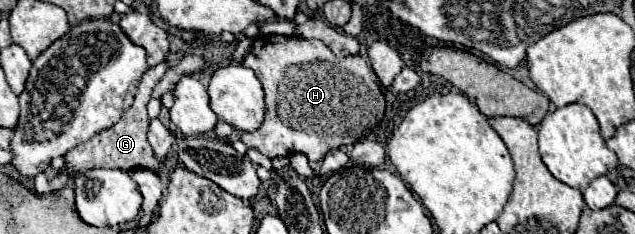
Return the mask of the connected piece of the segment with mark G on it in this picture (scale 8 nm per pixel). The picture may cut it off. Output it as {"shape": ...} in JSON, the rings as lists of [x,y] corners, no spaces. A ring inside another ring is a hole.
{"shape":[[[160,62],[158,66],[150,68],[150,70],[142,76],[142,80],[140,80],[140,84],[138,84],[138,92],[136,92],[136,96],[134,96],[134,102],[132,102],[132,106],[130,106],[128,110],[124,110],[122,118],[120,118],[114,126],[98,132],[96,136],[92,136],[90,140],[78,144],[76,148],[72,148],[72,150],[66,154],[66,164],[64,164],[64,168],[70,172],[70,182],[72,182],[78,174],[86,174],[86,170],[92,170],[92,168],[120,168],[120,170],[150,168],[150,170],[154,170],[154,172],[160,172],[160,170],[162,170],[162,164],[154,158],[152,148],[150,148],[150,144],[148,144],[148,140],[146,140],[146,130],[148,130],[148,124],[150,124],[150,118],[148,118],[148,114],[146,114],[146,104],[148,104],[148,100],[150,100],[150,90],[152,90],[152,88],[156,86],[156,82],[162,78],[162,74],[166,72],[166,68],[168,68],[166,62]]]}

